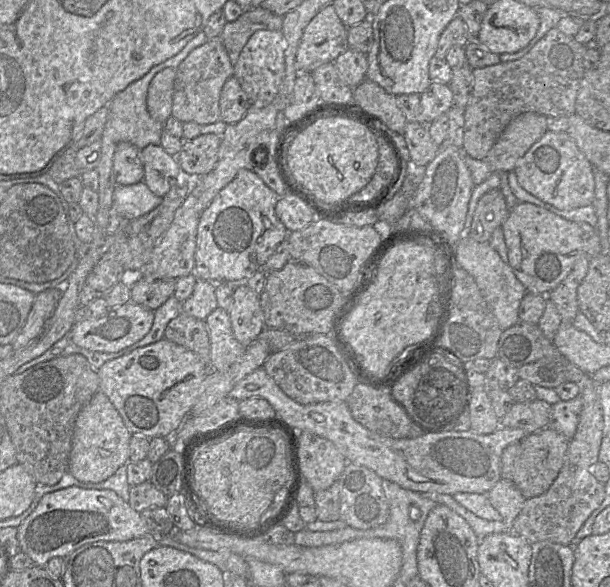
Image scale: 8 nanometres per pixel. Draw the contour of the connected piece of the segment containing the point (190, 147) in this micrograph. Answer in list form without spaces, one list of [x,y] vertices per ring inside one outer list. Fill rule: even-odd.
[[[205,133],[183,142],[176,159],[184,178],[200,178],[215,167],[221,152],[221,136]]]

